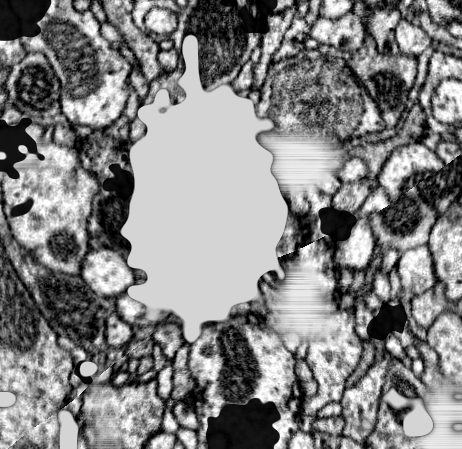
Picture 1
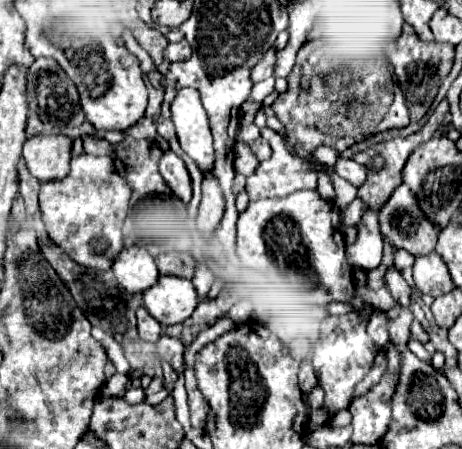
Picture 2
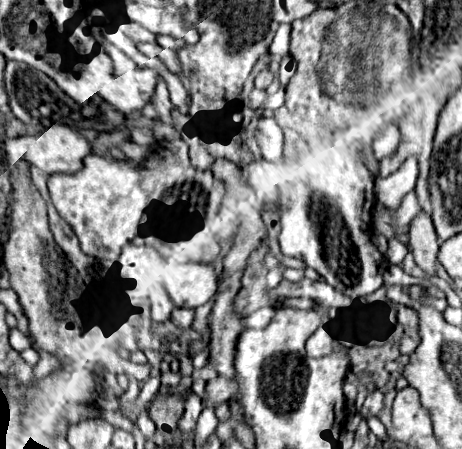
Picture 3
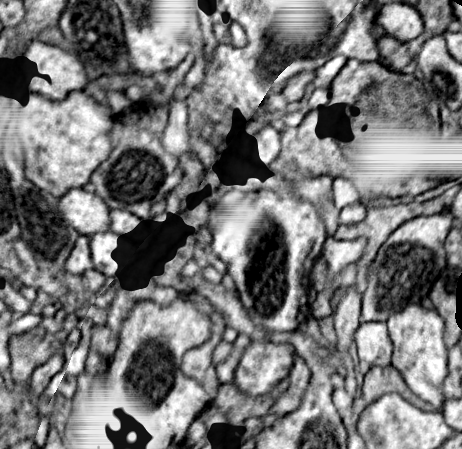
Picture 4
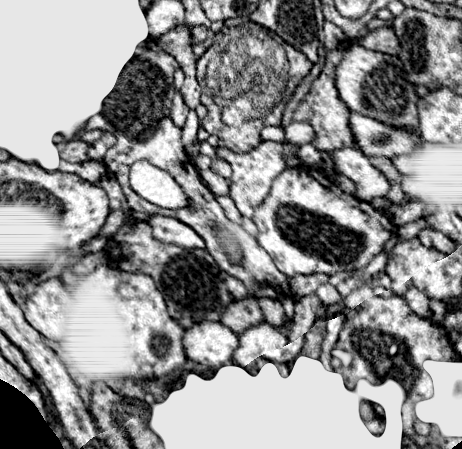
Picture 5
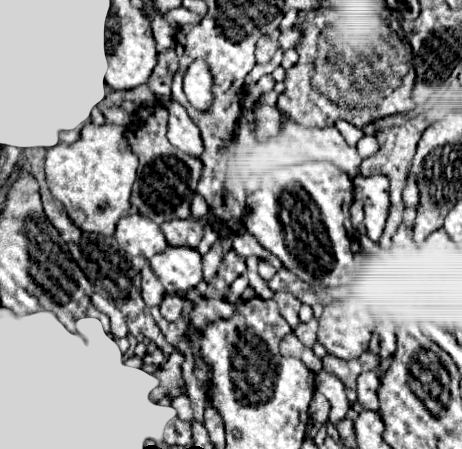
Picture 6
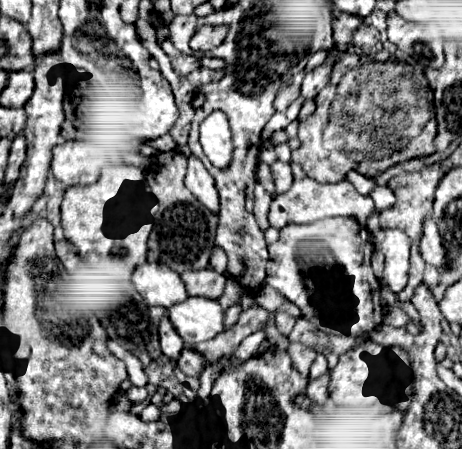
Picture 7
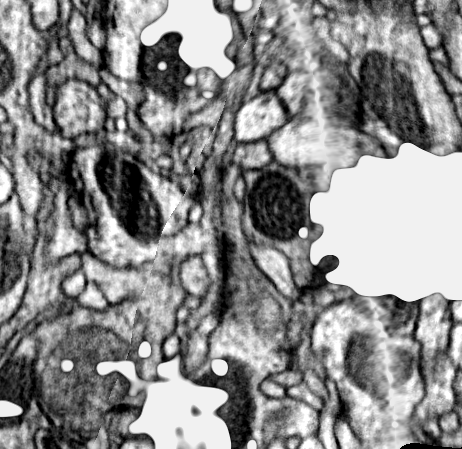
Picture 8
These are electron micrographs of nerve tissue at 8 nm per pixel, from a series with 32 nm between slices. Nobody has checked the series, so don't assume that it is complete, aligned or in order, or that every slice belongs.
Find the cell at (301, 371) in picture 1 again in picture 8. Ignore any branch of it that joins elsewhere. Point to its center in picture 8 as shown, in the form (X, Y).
(116, 109)

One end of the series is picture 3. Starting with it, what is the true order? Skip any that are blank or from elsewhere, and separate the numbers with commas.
3, 4, 8, 6, 7, 5, 2, 1

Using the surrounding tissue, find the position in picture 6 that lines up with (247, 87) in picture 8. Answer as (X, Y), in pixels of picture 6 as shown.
(191, 302)

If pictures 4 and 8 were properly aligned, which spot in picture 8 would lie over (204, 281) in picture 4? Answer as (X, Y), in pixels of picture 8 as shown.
(169, 152)

